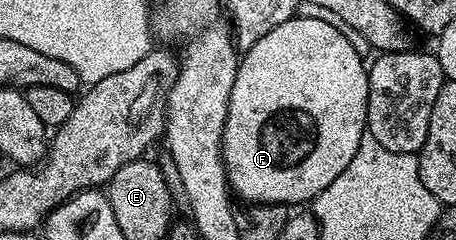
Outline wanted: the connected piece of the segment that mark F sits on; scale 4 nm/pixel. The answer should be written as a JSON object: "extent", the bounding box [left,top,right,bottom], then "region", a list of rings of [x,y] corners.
{"extent":[221,16,369,208],"region":[[[295,16],[279,24],[279,28],[271,28],[271,32],[267,32],[267,36],[259,40],[259,44],[255,44],[240,55],[235,84],[231,88],[227,120],[221,137],[221,159],[225,162],[225,175],[229,177],[232,193],[245,202],[266,202],[290,208],[296,207],[296,202],[312,203],[313,199],[319,196],[319,192],[323,192],[323,188],[327,188],[327,184],[331,184],[331,180],[335,180],[335,176],[339,176],[339,172],[343,172],[343,168],[351,164],[351,159],[355,157],[359,144],[367,137],[365,121],[367,120],[368,91],[369,72],[366,59],[359,52],[355,52],[355,48],[347,37],[343,36],[337,28],[331,28],[327,20],[311,20]]]}

